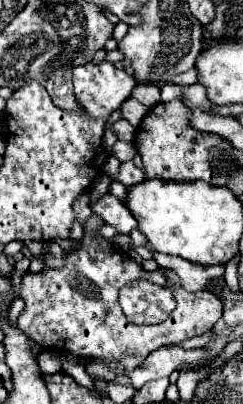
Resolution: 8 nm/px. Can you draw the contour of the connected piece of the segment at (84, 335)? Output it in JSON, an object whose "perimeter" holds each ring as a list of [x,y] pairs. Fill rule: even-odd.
{"perimeter":[[[92,214],[84,224],[84,238],[72,250],[66,250],[64,268],[44,268],[38,274],[26,272],[20,284],[20,298],[26,302],[22,314],[18,316],[18,328],[26,332],[44,350],[68,350],[76,358],[96,358],[96,360],[120,360],[120,368],[132,370],[146,360],[150,352],[162,346],[172,346],[176,342],[200,336],[212,330],[212,326],[222,316],[222,302],[208,290],[186,292],[184,288],[172,286],[176,294],[176,308],[164,324],[156,326],[136,326],[122,316],[118,304],[118,290],[132,282],[144,278],[156,278],[156,284],[168,284],[164,270],[146,272],[138,262],[134,262],[126,252],[112,250],[110,240],[98,236],[104,220]]]}

